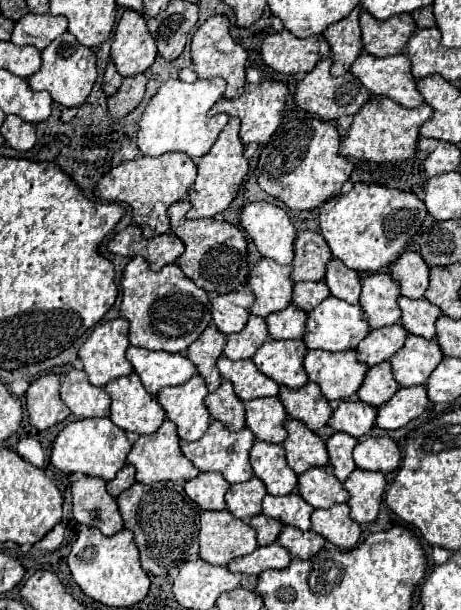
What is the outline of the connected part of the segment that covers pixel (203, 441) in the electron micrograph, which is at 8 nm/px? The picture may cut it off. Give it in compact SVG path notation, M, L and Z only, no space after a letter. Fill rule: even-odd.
M212 421L210 427L206 429L206 433L198 439L198 441L192 441L192 443L180 443L180 451L194 463L194 467L198 467L200 471L216 471L216 473L222 473L224 479L230 483L230 485L236 485L236 483L244 483L252 477L252 467L250 467L250 461L248 461L248 453L254 445L254 435L252 431L248 431L246 427L232 433L228 429L224 429L224 425L220 421Z

